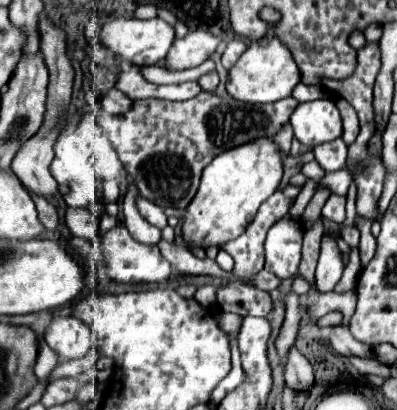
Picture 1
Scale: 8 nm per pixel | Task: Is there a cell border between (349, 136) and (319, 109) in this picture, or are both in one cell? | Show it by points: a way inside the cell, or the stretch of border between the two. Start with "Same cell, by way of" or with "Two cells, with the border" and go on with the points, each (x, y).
Two cells, with the border (336, 103), (336, 106), (338, 107), (343, 122), (342, 137)

